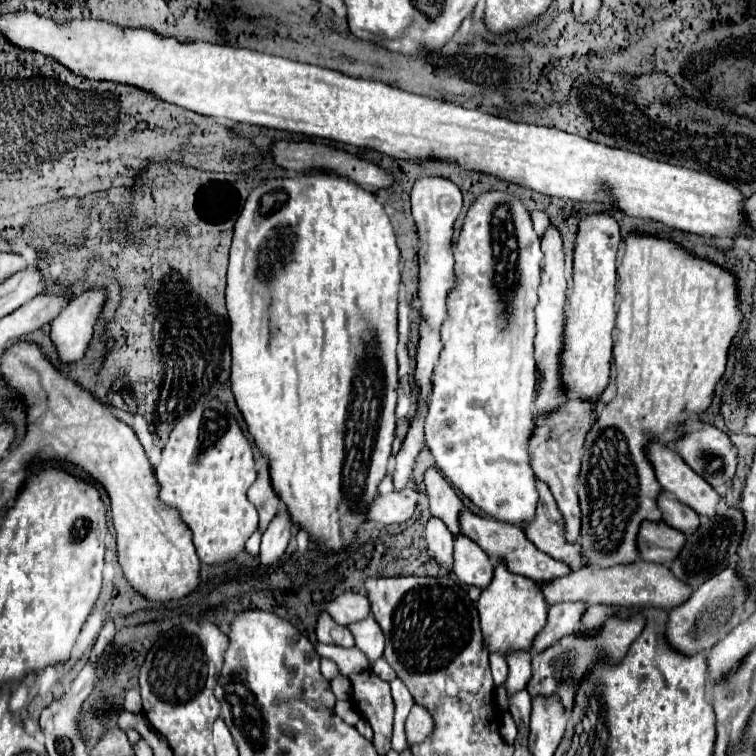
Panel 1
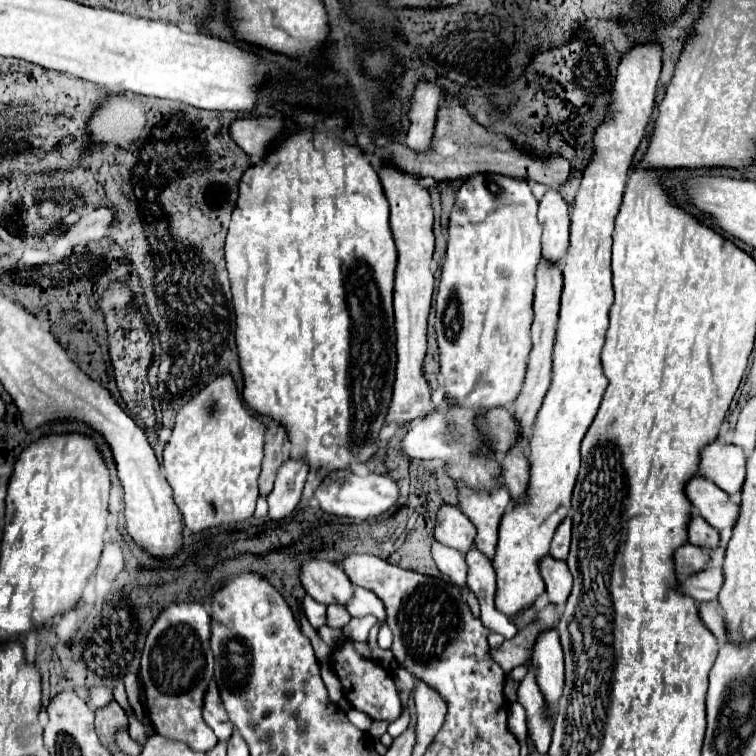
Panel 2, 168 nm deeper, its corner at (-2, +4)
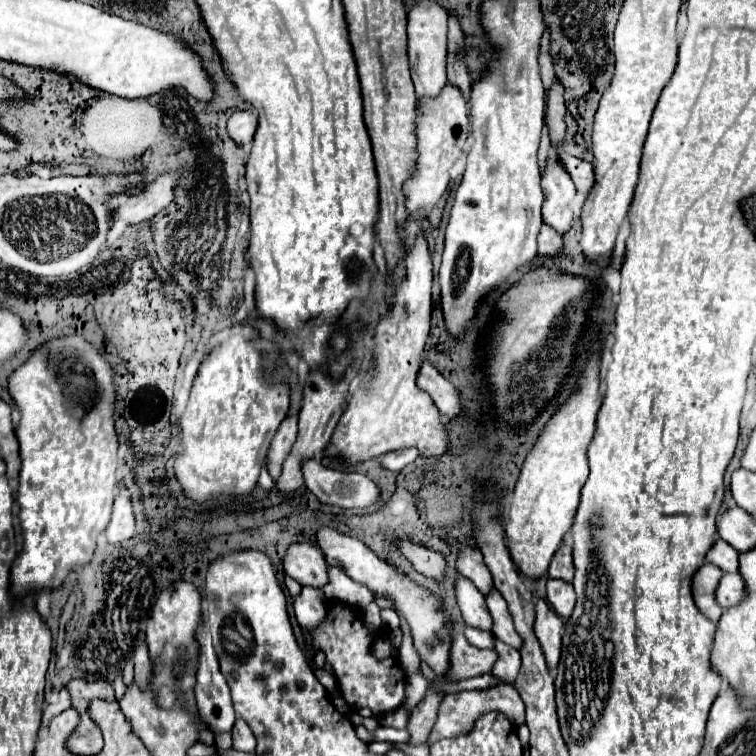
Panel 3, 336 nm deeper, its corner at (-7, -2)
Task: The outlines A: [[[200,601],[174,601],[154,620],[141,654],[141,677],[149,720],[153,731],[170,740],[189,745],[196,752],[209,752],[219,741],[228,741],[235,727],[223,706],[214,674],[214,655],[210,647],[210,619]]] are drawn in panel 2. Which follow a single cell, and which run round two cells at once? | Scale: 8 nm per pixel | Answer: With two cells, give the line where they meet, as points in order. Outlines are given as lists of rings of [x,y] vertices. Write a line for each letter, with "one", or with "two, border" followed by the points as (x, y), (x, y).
A: two, border (212, 678), (205, 687), (201, 715), (203, 721), (213, 731), (218, 741)

